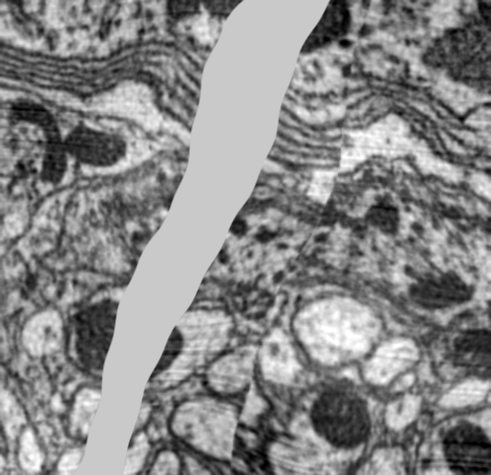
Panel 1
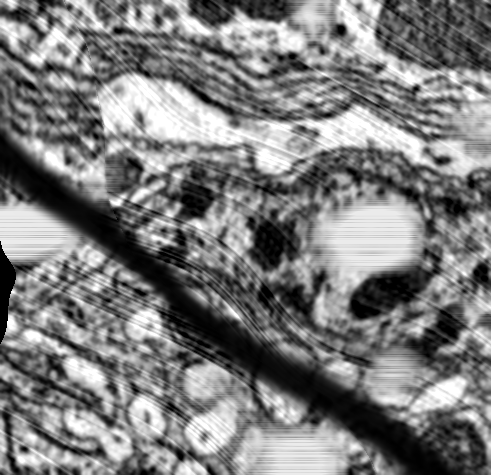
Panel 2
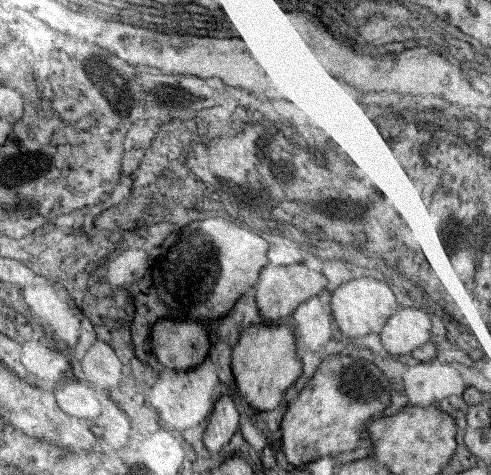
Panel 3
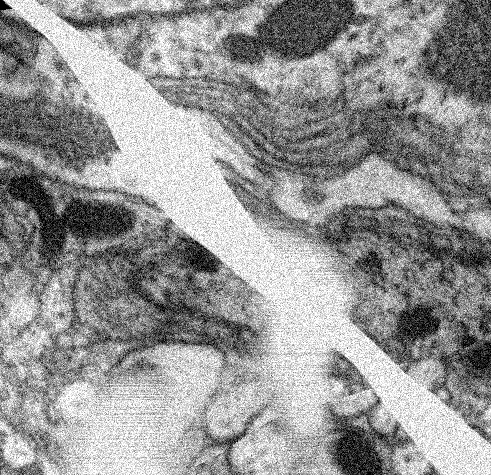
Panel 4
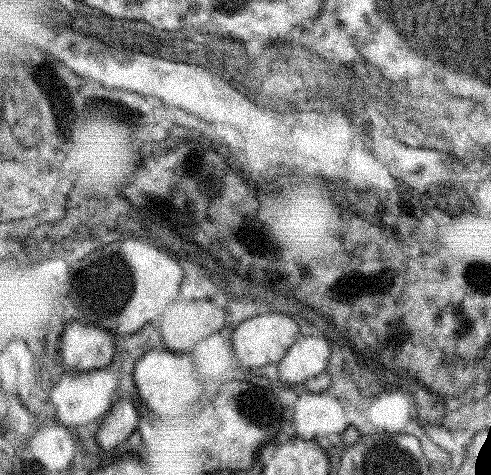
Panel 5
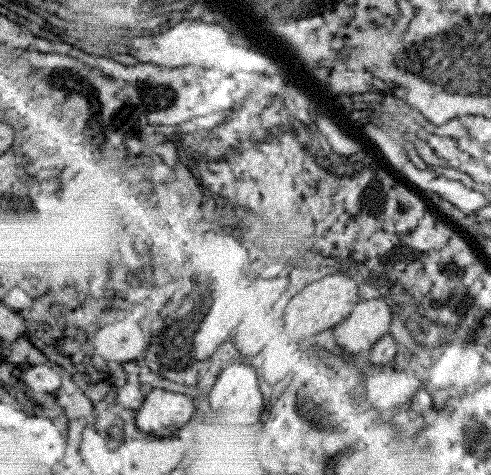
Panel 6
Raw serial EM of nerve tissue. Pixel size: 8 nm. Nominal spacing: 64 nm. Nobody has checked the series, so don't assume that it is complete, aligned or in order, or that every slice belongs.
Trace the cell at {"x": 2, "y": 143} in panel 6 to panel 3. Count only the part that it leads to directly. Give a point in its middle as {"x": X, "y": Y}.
{"x": 10, "y": 103}

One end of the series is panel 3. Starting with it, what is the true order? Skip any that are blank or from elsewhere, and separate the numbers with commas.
3, 5, 2, 4, 1, 6

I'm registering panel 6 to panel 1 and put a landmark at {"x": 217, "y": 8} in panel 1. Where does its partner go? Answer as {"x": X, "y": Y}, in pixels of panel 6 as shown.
{"x": 269, "y": 11}

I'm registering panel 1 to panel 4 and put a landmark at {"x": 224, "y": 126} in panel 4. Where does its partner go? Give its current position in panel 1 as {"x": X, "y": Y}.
{"x": 170, "y": 91}

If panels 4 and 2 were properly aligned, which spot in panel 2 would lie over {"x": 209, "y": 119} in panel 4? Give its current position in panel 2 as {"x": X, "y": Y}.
{"x": 170, "y": 91}

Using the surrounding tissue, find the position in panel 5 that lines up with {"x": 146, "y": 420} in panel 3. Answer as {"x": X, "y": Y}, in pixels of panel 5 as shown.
{"x": 45, "y": 417}

